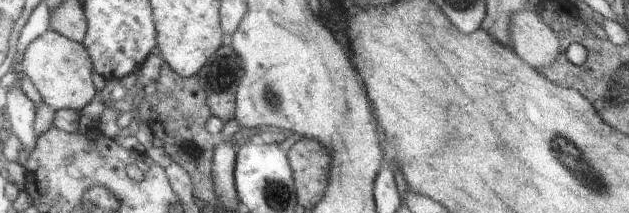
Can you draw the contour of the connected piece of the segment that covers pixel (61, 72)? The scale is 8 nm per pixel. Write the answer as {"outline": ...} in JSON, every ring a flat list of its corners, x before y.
{"outline":[[49,28,21,50,19,57,22,59,22,74,29,77,43,102,53,110,82,110,95,97,91,77,93,69,87,52,88,48,83,43]]}

